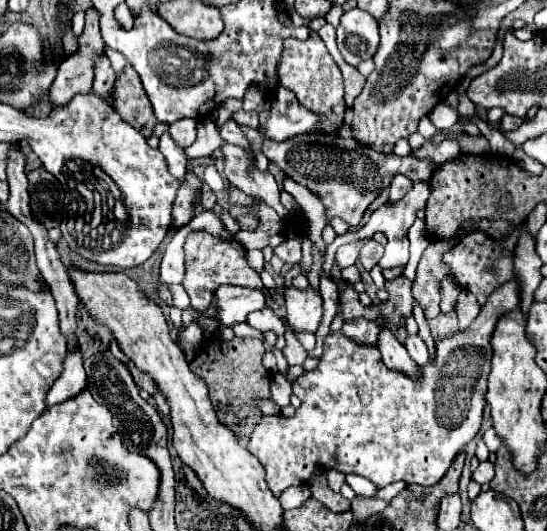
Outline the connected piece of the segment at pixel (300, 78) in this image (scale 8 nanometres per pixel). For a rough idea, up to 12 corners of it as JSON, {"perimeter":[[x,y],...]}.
{"perimeter":[[287,38],[279,84],[339,136],[345,84],[323,40]]}

